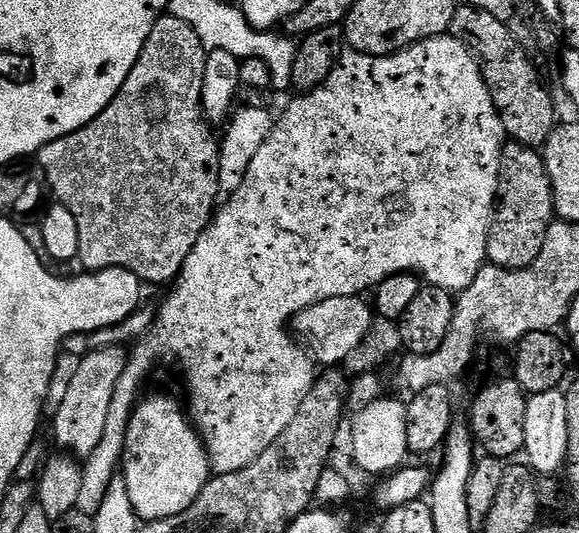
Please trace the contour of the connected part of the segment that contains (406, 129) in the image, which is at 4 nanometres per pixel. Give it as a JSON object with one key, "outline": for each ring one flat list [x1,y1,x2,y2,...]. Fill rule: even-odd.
{"outline":[[451,36,427,38,424,42,416,42,413,46,408,46,406,49,400,50,396,54,387,54,381,58,374,56,373,54,345,52,338,60,334,72,330,72,330,76,324,83,322,83,322,85,296,96,296,99,285,108,284,115,282,115,281,118,279,115,279,117,275,119,270,136,266,136,266,144,262,144,262,148,258,148,254,160,250,160,250,168,246,168,246,174,240,187,237,188,233,194,227,195,227,197,223,199,222,205,215,211,215,213,213,213,212,220,202,232,202,236,198,236,198,244,194,244,190,256,186,256,186,260,180,269,180,274,171,283,170,289,172,289,172,291,165,296,164,303,160,306,160,311,158,309,155,311,151,330,133,345,136,347,131,347,128,355,128,363,122,372,122,380,118,380,118,388,114,388,114,400,110,400,110,413,106,415,106,428,102,431,102,440,98,440,98,446,94,448,94,452,90,452,83,459,82,465,84,471,82,472,82,488,78,495,76,509,81,510,83,514,95,516,98,512,98,508,102,508,102,500,106,497,106,488,110,488,110,480,122,466,124,445,126,444,126,428,132,419,132,411,136,409,138,403,141,401,142,393,140,394,140,389,143,388,144,381,151,376,152,369,154,369,163,358,173,358,173,360,180,365,181,372,184,373,184,382,188,385,188,402,186,401,186,410,191,417,193,426,195,426,196,430,199,432,201,440,204,441,204,448,208,451,209,467,211,467,216,474,238,472,242,468,246,468,246,464,258,460,258,456,262,456,262,452,266,452,266,448,270,448,270,444,274,440,278,440,278,436,290,424,290,420,294,420,294,416,298,412,302,400,306,400,306,392,310,392,310,388,316,383,318,377,317,363,314,361,312,355,300,345,295,337,293,337,288,327,292,319,295,318,296,313,300,310,305,310,307,306,313,306,322,300,333,298,334,296,363,295,365,293,363,290,369,289,368,291,371,291,373,288,379,286,382,280,386,280,395,274,406,274,409,272,415,272,429,286,437,286,438,288,442,288,449,292,465,290,474,280,474,276,478,276,478,272,488,262,488,237,490,236,490,228,492,227,492,214,496,211,496,189,500,183,500,156,504,153,505,145,506,135,504,133,504,125,500,119,500,113,496,111,496,105,490,96,488,86,484,83,484,77,480,71,480,63,476,61,475,56,472,55,457,38]]}

